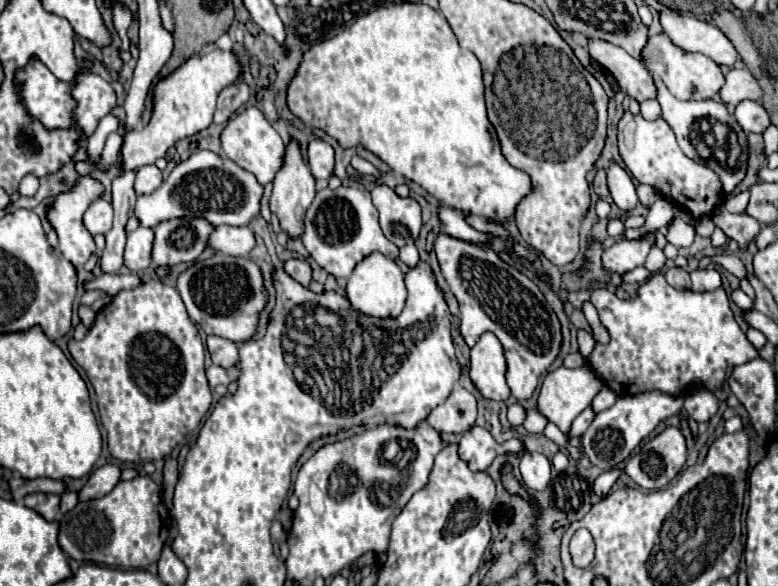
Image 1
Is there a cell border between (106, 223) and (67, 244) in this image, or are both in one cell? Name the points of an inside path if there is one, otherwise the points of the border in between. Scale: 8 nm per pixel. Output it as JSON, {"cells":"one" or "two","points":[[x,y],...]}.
{"cells":"two","points":[[94,237],[83,225],[82,216],[94,200],[102,197]]}

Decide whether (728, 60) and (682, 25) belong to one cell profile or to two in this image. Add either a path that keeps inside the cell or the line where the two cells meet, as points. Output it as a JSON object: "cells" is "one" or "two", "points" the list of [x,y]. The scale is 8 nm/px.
{"cells":"one","points":[[701,44]]}

